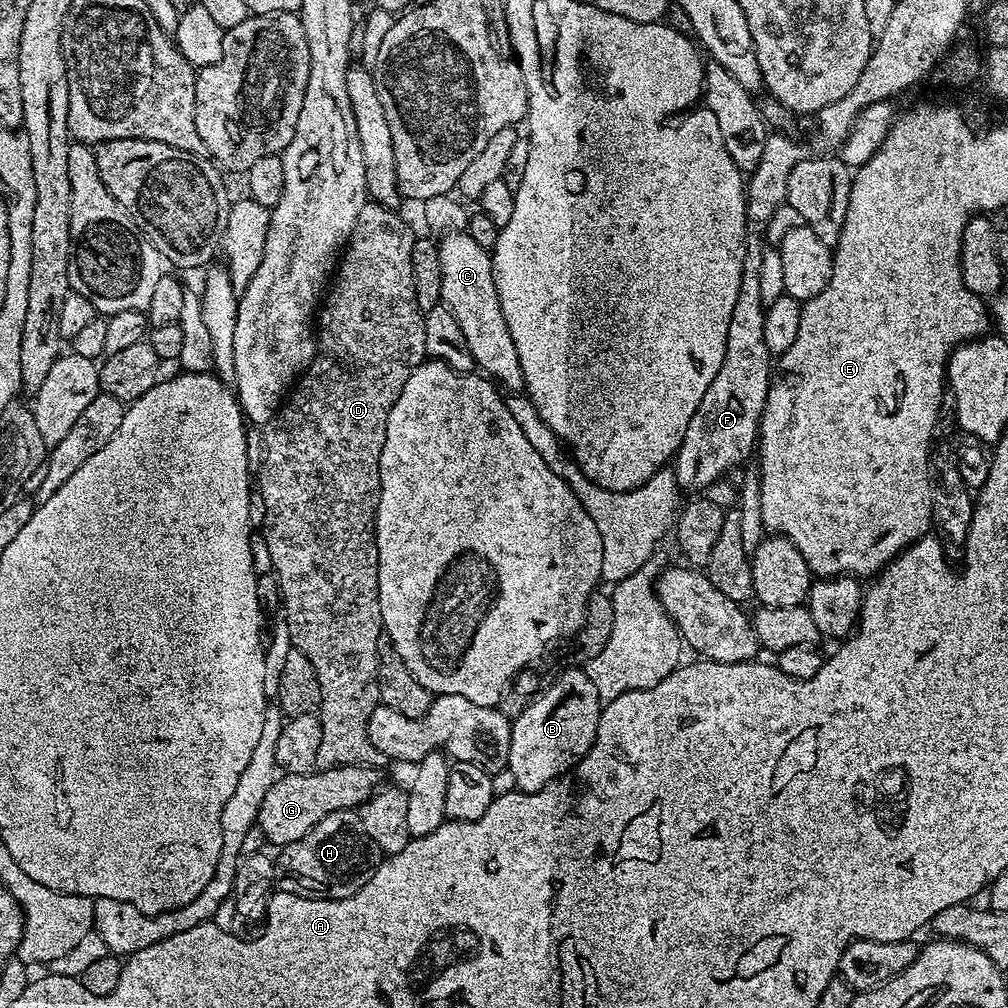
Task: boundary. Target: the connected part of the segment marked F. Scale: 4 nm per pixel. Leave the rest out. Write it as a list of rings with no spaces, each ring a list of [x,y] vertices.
[[[772,134],[767,137],[762,158],[746,180],[744,214],[746,228],[751,235],[747,237],[748,251],[744,253],[738,299],[734,301],[734,310],[730,313],[730,330],[726,330],[726,358],[722,358],[722,367],[718,374],[714,374],[714,382],[710,382],[702,402],[698,402],[698,410],[694,410],[694,418],[690,418],[682,446],[674,457],[676,485],[685,493],[692,492],[688,494],[703,493],[711,484],[728,474],[735,464],[743,465],[743,460],[751,452],[753,455],[758,442],[768,385],[774,375],[774,357],[766,350],[766,338],[762,334],[766,305],[762,302],[758,279],[758,269],[762,266],[764,253],[761,237],[765,235],[765,228],[770,218],[774,217],[774,212],[787,201],[790,170],[794,170],[798,162],[807,160],[810,155],[809,149],[804,149],[798,141],[784,135],[788,134]]]

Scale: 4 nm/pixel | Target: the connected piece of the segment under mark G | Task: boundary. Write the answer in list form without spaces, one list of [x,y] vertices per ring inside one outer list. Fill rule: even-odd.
[[[356,764],[338,766],[337,768],[320,768],[302,774],[289,772],[281,775],[266,790],[266,798],[262,798],[262,806],[258,810],[256,827],[269,845],[283,846],[290,842],[298,842],[302,834],[314,830],[326,814],[356,810],[367,802],[381,787],[379,767],[360,768]]]

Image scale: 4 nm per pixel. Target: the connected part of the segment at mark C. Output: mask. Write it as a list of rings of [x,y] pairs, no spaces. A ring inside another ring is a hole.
[[[467,231],[441,235],[438,243],[442,262],[440,298],[443,307],[448,308],[458,321],[466,346],[470,346],[473,365],[505,393],[519,393],[524,387],[524,375],[518,362],[518,350],[514,350],[514,338],[510,338],[510,326],[506,326],[506,317],[502,315],[502,306],[498,302],[489,249],[478,246]]]

